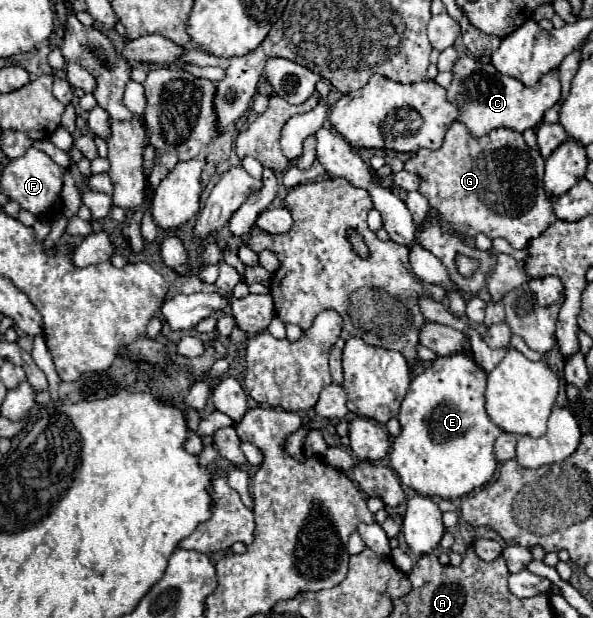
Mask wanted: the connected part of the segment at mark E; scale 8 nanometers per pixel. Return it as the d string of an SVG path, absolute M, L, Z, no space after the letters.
M471 352L439 356L433 362L429 362L419 376L411 380L397 416L401 422L401 434L393 438L393 448L389 456L393 470L399 474L405 486L413 488L423 496L441 496L447 500L455 500L473 492L475 488L485 486L493 478L497 470L495 440L501 434L501 430L489 420L483 408L485 382L487 382L487 374L475 362Z

